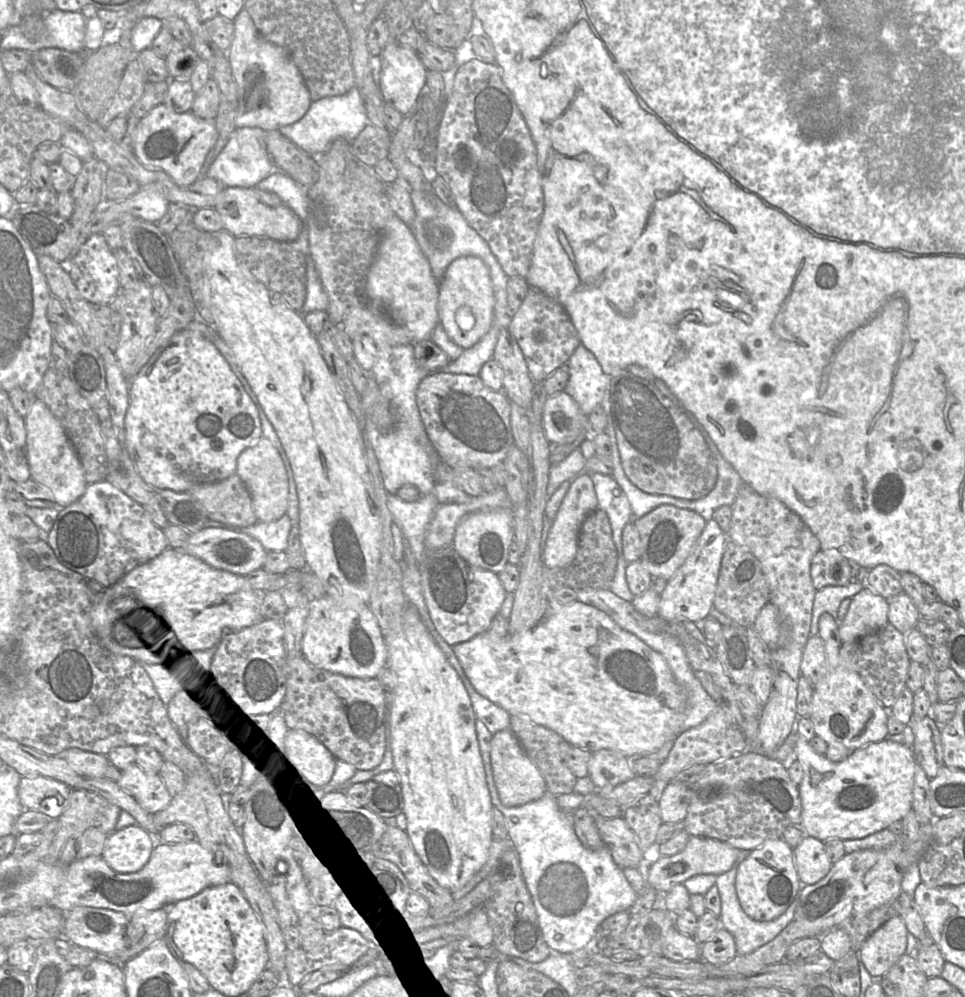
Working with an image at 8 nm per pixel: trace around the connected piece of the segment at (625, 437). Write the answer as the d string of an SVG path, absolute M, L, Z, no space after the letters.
M636 364L610 376L609 418L617 430L617 443L624 472L637 488L649 494L697 500L708 495L717 482L715 455L706 442L706 432L692 420L668 395L661 379Z

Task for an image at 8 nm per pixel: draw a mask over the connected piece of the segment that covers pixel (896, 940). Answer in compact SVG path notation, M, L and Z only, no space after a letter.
M897 915L865 941L861 949L861 961L872 977L882 978L905 954L907 935L905 922Z

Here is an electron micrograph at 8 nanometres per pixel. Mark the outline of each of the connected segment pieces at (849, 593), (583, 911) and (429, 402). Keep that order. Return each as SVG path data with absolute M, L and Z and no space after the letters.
M850 582L845 586L826 586L816 591L812 608L812 620L810 626L810 636L819 634L819 618L823 613L830 614L836 621L838 627L841 621L838 621L838 609L842 600L852 598L861 591L864 586L860 582Z
M478 719L475 729L491 803L504 816L508 838L519 856L522 876L535 906L543 937L551 952L578 951L598 934L604 919L617 912L628 911L639 894L626 880L622 868L614 863L605 845L590 850L581 844L573 829L572 815L559 808L556 796L546 792L540 799L516 807L501 803L491 766L493 734Z
M432 372L418 386L417 406L431 444L449 467L490 469L504 461L514 444L508 397L486 387L479 375Z

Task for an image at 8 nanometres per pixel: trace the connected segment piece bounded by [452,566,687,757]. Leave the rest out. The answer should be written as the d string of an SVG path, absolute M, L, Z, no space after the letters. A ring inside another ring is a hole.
M544 566L539 595L540 617L531 628L504 637L496 637L486 631L452 647L455 657L474 689L480 695L502 707L510 715L523 715L535 724L553 730L571 746L591 753L601 749L608 749L617 751L626 757L644 756L657 752L666 742L673 741L682 732L687 693L676 682L666 660L635 635L621 629L607 614L599 609L580 601L574 601L568 605L559 604L553 596L553 587L552 578L548 569Z

